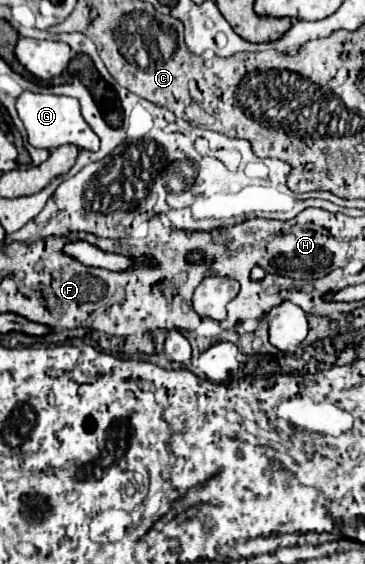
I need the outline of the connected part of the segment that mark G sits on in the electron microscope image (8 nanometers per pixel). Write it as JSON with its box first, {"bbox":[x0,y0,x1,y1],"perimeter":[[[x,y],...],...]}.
{"bbox":[16,92,100,152],"perimeter":[[[22,92],[16,110],[20,120],[26,126],[28,132],[28,142],[34,148],[46,148],[46,150],[56,150],[58,146],[64,144],[74,144],[80,150],[88,152],[98,152],[100,148],[100,138],[92,132],[92,128],[86,124],[86,120],[80,114],[80,104],[76,98],[68,96],[54,96],[54,94],[34,94],[34,92]]]}

